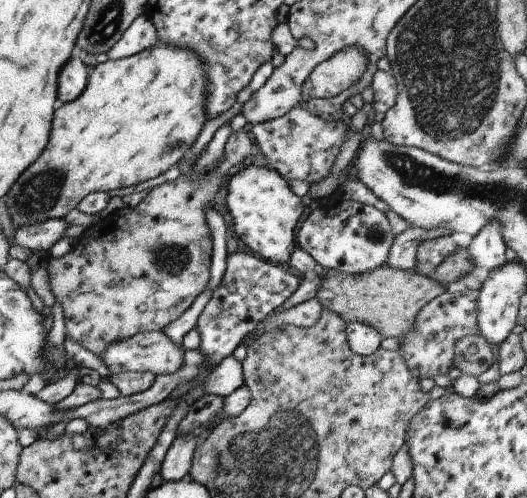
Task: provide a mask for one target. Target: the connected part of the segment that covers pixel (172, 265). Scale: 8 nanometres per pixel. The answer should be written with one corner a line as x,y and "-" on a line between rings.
222,164
218,166
212,172
199,172
193,165
191,175
179,176
172,182
166,182
164,184
155,186
147,194
145,200
143,200
136,207
124,207
119,211
119,217
115,221
117,229
119,231
111,231
111,233
103,233
99,239
97,239
97,245
99,249
97,251
87,251
87,255
91,259
79,259
77,255
77,243
67,251
62,257
51,258
47,263
47,271
49,274
50,291
56,297
56,301
60,303
63,308
64,322
66,329
66,337
69,337
82,345
87,351
91,351
103,361
104,351
109,344
120,342
121,340
129,339
131,336
138,334
139,332
152,332
153,330
164,330
171,321
179,319
189,307
195,298
203,291
206,290
210,281
210,265
212,264
212,233
206,222
205,210
212,206
214,195
218,191
218,188
222,184
226,177
227,165

